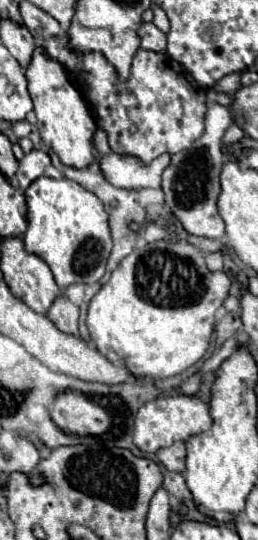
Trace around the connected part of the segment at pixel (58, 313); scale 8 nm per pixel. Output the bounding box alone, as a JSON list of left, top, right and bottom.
[47,295,79,335]

